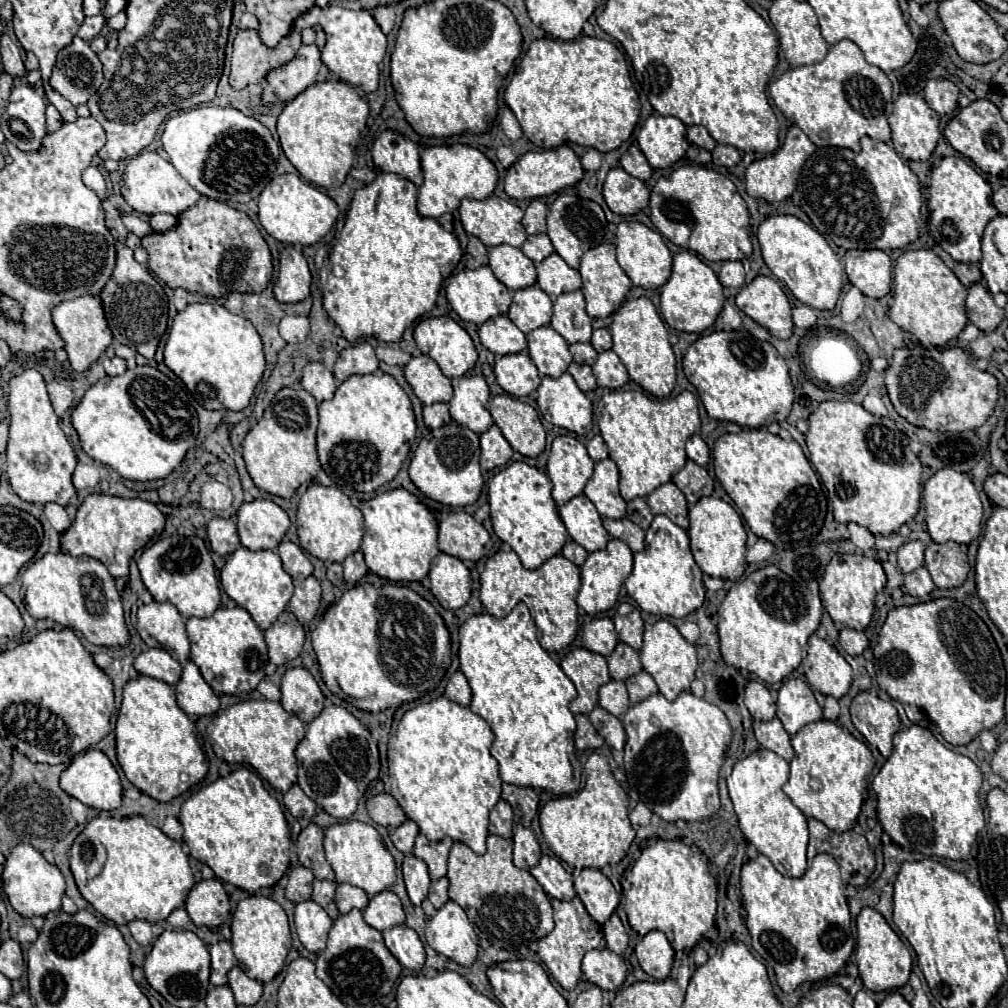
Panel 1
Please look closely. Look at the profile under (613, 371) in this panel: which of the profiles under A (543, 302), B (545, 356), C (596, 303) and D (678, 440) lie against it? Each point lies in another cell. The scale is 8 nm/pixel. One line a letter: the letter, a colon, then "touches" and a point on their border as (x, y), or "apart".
A: apart
B: apart
C: apart
D: touches (611, 389)

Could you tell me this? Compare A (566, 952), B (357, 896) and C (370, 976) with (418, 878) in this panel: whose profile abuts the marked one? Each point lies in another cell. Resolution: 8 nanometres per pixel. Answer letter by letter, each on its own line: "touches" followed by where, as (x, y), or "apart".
A: apart
B: apart
C: apart

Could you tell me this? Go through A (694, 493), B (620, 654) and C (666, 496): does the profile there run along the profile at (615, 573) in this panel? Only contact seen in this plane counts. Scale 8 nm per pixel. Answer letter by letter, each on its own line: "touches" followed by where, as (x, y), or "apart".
A: apart
B: apart
C: apart

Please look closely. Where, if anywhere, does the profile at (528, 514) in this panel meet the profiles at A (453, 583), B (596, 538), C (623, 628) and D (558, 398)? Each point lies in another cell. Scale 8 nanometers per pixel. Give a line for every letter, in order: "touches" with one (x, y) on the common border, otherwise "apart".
A: apart
B: touches (563, 522)
C: apart
D: apart

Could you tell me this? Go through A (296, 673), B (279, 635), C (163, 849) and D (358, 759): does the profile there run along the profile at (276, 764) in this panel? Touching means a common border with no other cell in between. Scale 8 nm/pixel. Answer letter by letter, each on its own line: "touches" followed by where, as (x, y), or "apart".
A: touches (291, 714)
B: apart
C: apart
D: touches (296, 757)

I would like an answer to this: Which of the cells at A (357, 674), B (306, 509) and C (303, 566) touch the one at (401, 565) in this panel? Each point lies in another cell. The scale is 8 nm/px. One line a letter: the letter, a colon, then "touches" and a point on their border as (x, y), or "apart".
A: touches (398, 583)
B: touches (362, 537)
C: apart

